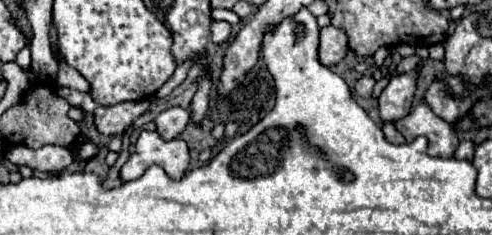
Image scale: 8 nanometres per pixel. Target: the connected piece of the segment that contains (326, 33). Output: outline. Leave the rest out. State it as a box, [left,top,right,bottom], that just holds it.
[319,25,347,65]

